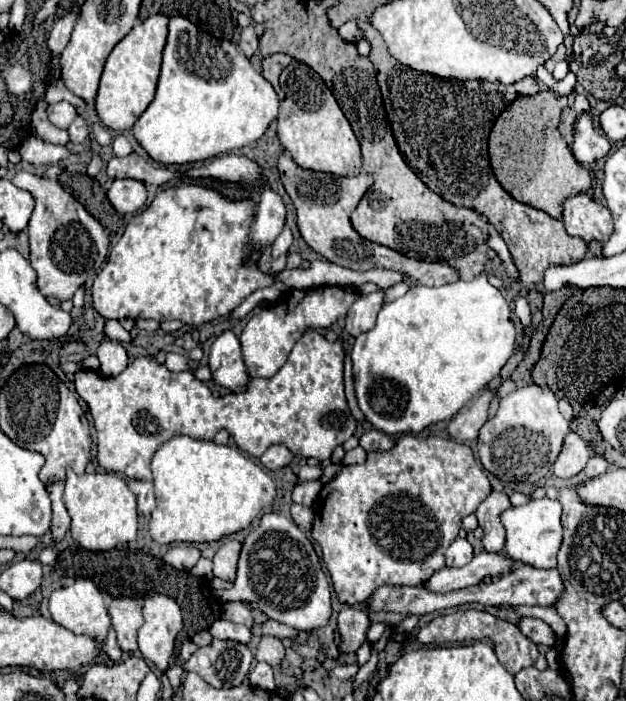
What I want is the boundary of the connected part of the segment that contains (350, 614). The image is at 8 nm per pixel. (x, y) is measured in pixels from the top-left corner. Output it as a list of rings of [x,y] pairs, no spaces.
[[[345,607],[339,617],[337,617],[337,627],[341,633],[341,653],[355,653],[355,649],[359,649],[361,643],[365,643],[367,639],[367,631],[369,631],[369,617],[365,609],[357,609],[357,607]]]

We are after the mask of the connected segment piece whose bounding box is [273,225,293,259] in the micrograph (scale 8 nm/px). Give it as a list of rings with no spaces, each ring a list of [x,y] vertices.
[[[285,225],[285,227],[283,227],[283,233],[281,233],[281,235],[275,239],[275,243],[273,243],[273,259],[275,259],[275,253],[277,253],[277,257],[283,255],[283,253],[287,253],[291,241],[293,241],[291,229]]]

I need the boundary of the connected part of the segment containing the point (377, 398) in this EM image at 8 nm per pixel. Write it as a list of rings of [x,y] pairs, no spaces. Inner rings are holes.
[[[489,251],[487,269],[473,281],[459,279],[457,283],[441,287],[411,287],[403,297],[381,307],[377,325],[371,331],[355,337],[351,349],[355,395],[359,409],[375,429],[387,435],[419,433],[437,421],[451,419],[473,395],[497,377],[509,361],[515,351],[515,325],[509,303],[499,289],[487,281],[493,255],[495,251]]]

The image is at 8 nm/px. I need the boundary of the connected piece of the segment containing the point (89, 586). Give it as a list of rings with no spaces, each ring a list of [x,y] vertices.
[[[77,579],[71,587],[53,591],[49,597],[49,613],[51,613],[51,619],[61,627],[79,635],[91,635],[95,639],[105,639],[107,629],[111,627],[111,619],[103,603],[103,595],[91,579]]]

